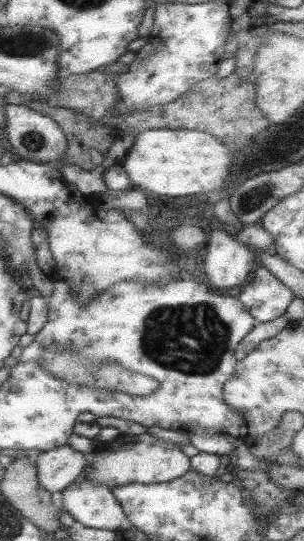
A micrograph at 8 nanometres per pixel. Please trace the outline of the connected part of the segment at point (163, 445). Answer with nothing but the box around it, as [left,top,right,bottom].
[85,432,190,488]

